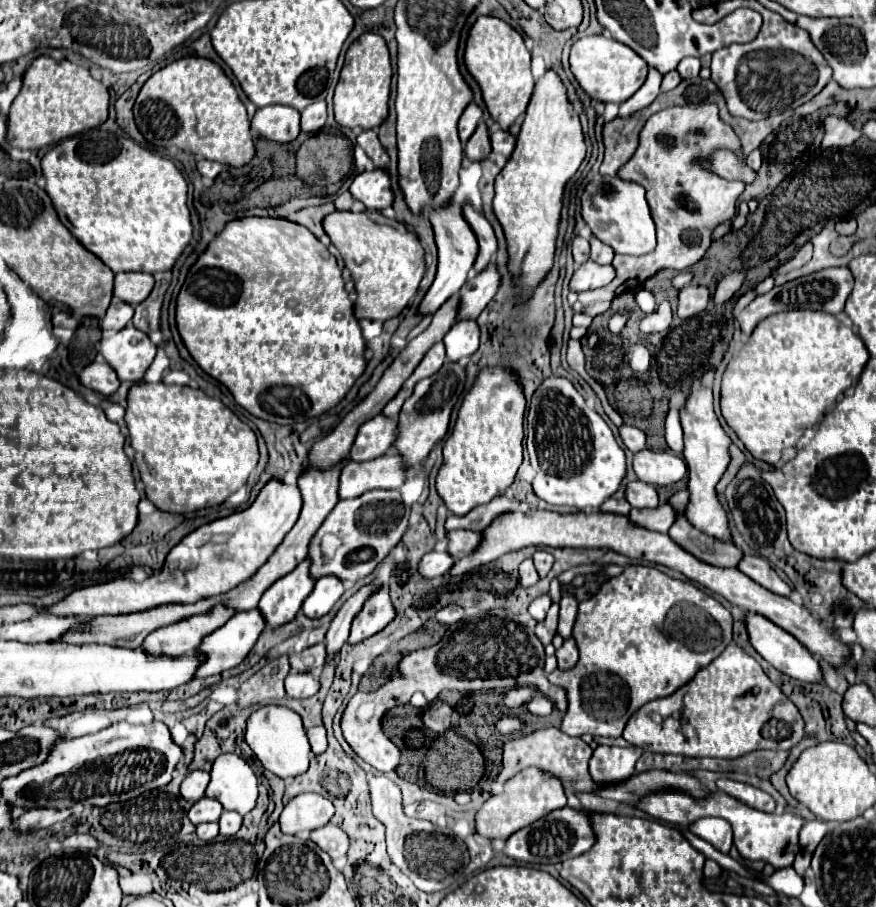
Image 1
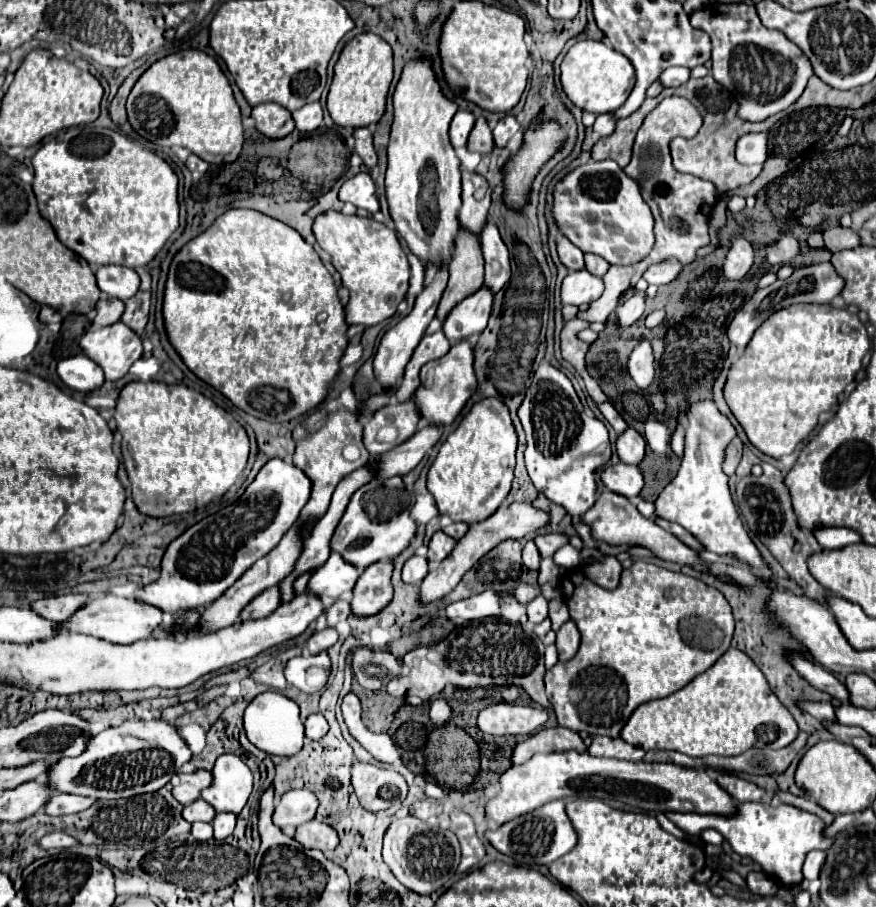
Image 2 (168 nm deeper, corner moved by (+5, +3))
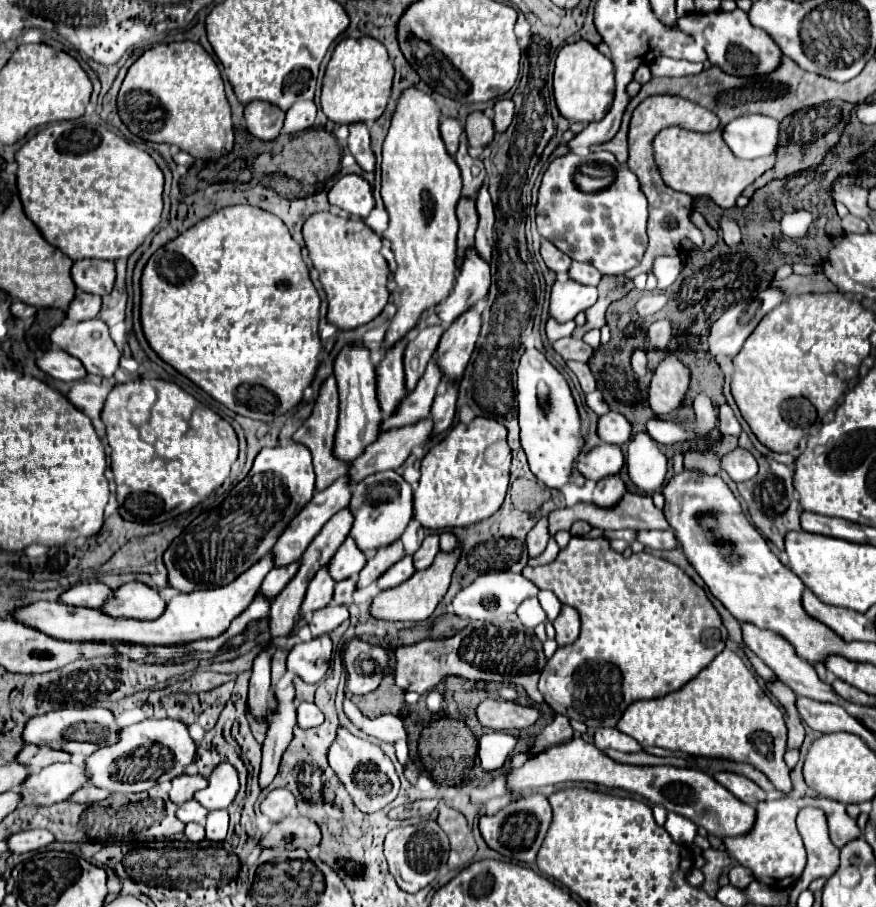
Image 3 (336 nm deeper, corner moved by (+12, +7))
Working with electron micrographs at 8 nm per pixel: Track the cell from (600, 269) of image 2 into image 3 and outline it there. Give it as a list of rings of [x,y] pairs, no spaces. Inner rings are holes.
[[[572,262],[572,268],[570,268],[570,278],[574,278],[576,282],[582,282],[582,284],[592,284],[592,286],[598,286],[602,274],[594,268],[594,266],[588,266],[588,262]]]

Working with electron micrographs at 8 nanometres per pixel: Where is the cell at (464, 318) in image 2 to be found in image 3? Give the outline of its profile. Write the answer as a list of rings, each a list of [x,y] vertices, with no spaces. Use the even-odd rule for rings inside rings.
[[[468,250],[450,296],[436,306],[442,326],[448,328],[460,314],[464,314],[464,310],[470,310],[484,300],[488,296],[490,282],[490,266],[476,254],[476,250]]]

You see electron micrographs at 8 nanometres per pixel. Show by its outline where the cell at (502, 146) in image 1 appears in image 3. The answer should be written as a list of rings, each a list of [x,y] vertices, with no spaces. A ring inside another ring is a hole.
[[[498,100],[494,106],[494,118],[492,118],[494,130],[504,132],[510,126],[512,118],[514,118],[514,102],[512,100]]]

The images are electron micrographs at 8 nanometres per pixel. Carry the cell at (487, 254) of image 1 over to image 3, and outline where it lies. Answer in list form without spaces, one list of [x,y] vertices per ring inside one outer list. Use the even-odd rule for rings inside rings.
[[[466,136],[460,138],[460,148],[454,156],[458,168],[462,170],[462,180],[464,180],[464,188],[462,188],[462,196],[466,198],[476,198],[480,186],[486,180],[486,170],[484,164],[478,158],[470,158],[468,156],[468,142]]]

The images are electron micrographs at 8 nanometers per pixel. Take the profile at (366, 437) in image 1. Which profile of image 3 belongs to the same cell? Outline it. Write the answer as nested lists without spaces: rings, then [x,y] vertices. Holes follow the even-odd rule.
[[[428,362],[428,368],[420,378],[418,386],[408,394],[408,398],[404,398],[404,402],[400,402],[400,410],[396,410],[392,418],[386,418],[382,422],[380,432],[388,432],[390,428],[400,428],[400,426],[412,426],[420,422],[420,418],[428,418],[440,380],[442,376],[438,366],[434,362]]]

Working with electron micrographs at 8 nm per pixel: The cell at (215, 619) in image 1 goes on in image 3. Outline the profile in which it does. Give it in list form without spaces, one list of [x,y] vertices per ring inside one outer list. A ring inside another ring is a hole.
[[[348,474],[338,478],[332,486],[328,486],[322,492],[316,492],[312,496],[312,502],[308,502],[308,506],[304,506],[304,510],[300,510],[300,514],[296,514],[296,518],[292,518],[292,522],[288,524],[288,530],[284,530],[284,534],[278,538],[276,546],[272,548],[272,554],[276,554],[276,566],[288,566],[288,562],[296,562],[304,550],[308,548],[308,544],[314,540],[314,536],[320,532],[320,528],[342,508],[346,508],[350,502],[350,486],[348,486]]]

